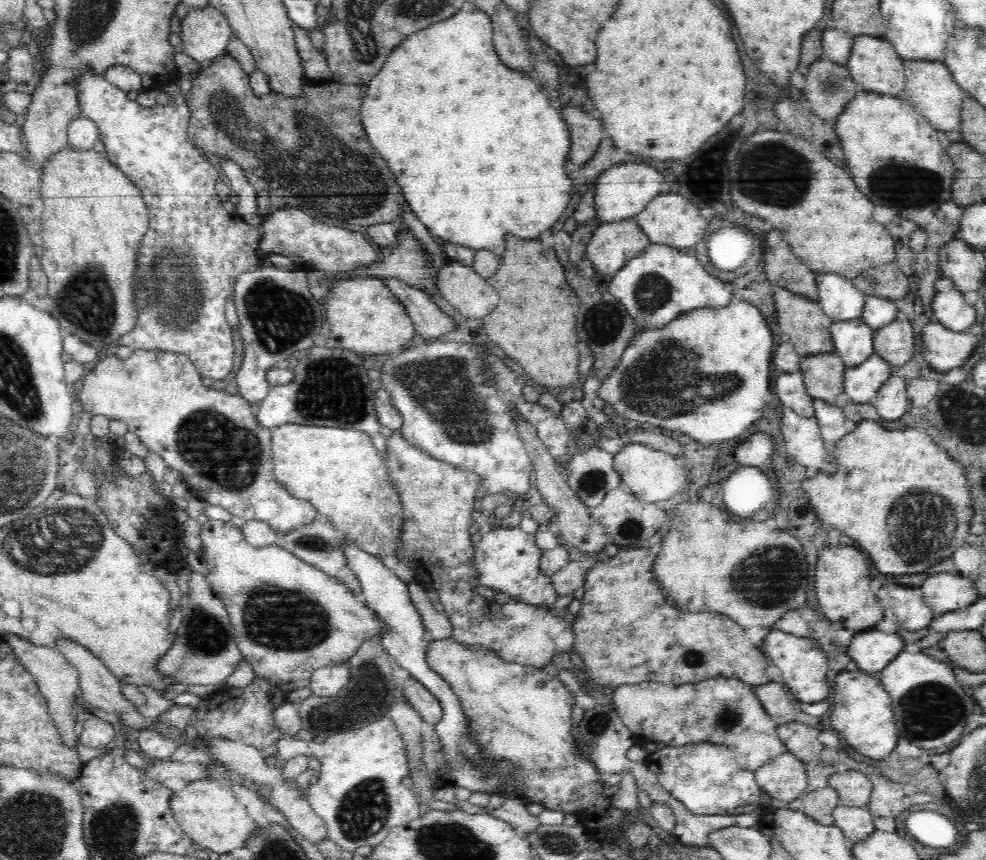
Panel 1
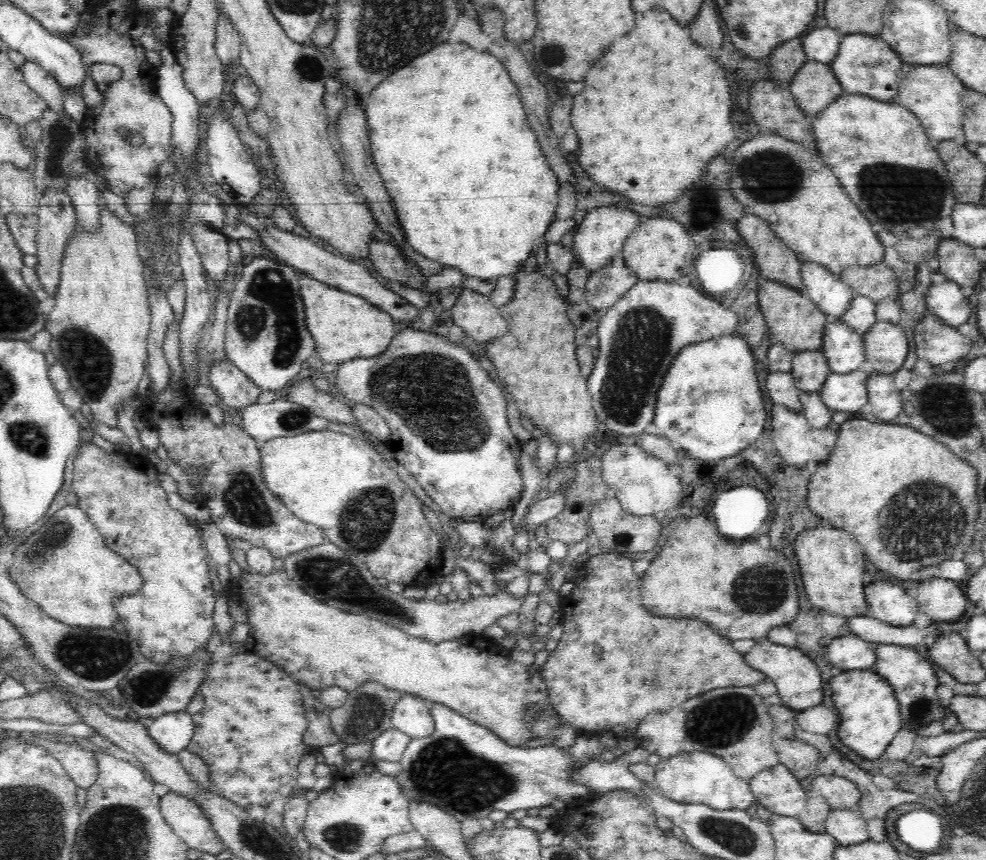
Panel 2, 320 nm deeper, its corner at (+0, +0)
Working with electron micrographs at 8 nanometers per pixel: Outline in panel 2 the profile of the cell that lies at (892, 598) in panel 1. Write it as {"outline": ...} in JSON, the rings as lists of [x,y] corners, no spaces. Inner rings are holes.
{"outline":[[[877,580],[865,586],[864,594],[872,616],[892,626],[910,626],[920,610],[916,598],[910,597],[903,586],[898,586],[897,581],[894,584],[888,580]]]}

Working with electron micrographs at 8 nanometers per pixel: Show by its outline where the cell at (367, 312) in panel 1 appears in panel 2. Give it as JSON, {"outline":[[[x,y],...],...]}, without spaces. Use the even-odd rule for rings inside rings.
{"outline":[[[305,274],[299,281],[306,326],[316,343],[315,352],[318,352],[315,360],[344,363],[348,360],[379,356],[380,352],[388,350],[397,333],[394,330],[395,320],[387,312],[361,296],[344,292]]]}

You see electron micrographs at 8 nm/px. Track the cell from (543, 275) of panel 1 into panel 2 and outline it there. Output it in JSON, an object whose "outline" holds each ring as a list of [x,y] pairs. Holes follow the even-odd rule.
{"outline":[[[548,271],[517,272],[515,276],[514,298],[506,306],[497,308],[500,316],[508,323],[508,330],[505,336],[486,346],[486,355],[496,369],[498,380],[504,384],[506,392],[514,398],[516,409],[535,426],[536,433],[548,434],[549,439],[557,446],[570,444],[576,452],[575,456],[580,459],[587,453],[584,444],[588,438],[593,438],[599,421],[593,410],[589,390],[586,388],[587,382],[584,382],[580,376],[576,350],[574,350],[576,329],[568,318],[567,303],[554,286]]]}

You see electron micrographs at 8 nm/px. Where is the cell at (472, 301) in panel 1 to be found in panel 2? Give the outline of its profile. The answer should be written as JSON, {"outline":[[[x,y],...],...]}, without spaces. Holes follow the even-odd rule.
{"outline":[[[463,289],[450,310],[453,323],[478,345],[490,345],[505,336],[508,323],[500,316],[490,297]]]}

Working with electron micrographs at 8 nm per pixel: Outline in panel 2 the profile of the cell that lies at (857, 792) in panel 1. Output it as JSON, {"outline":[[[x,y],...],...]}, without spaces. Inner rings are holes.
{"outline":[[[820,775],[810,784],[811,794],[823,796],[832,809],[849,809],[860,802],[862,793],[852,779]]]}

